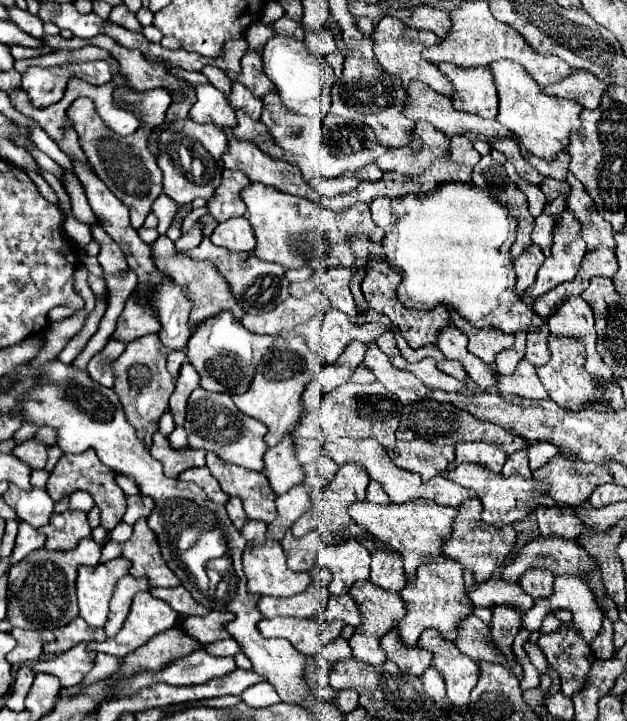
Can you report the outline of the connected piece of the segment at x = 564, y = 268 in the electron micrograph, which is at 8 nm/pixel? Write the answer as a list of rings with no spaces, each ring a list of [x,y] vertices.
[[[571,210],[561,212],[561,220],[557,224],[557,230],[553,234],[553,254],[543,262],[539,268],[537,280],[533,282],[533,288],[521,296],[521,300],[537,300],[551,288],[573,280],[577,274],[577,268],[581,266],[581,260],[585,256],[585,242],[579,236],[579,220],[575,220]]]

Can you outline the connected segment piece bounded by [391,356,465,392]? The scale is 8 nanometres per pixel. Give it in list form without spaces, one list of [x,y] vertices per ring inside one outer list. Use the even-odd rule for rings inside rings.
[[[395,356],[395,358],[391,358],[391,364],[399,370],[413,372],[429,388],[439,388],[439,390],[445,390],[445,392],[461,392],[465,388],[465,382],[437,370],[433,358],[425,358],[417,364],[409,364],[403,356]]]

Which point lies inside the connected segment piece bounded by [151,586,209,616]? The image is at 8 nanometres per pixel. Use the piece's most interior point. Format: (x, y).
(179, 599)

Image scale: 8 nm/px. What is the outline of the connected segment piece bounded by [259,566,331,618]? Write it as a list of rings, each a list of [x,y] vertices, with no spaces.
[[[313,568],[311,570],[313,582],[309,588],[297,596],[291,598],[271,598],[271,596],[261,596],[261,614],[265,618],[275,618],[275,616],[295,616],[295,618],[319,618],[321,612],[327,606],[329,600],[329,580],[331,572],[327,568]]]

